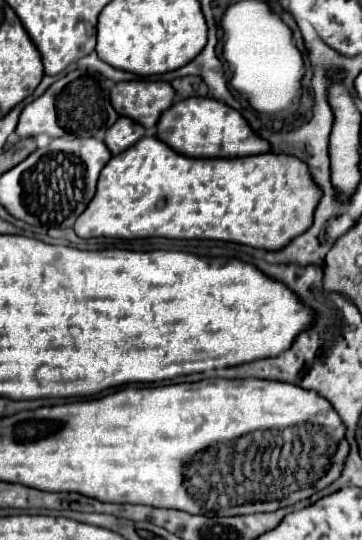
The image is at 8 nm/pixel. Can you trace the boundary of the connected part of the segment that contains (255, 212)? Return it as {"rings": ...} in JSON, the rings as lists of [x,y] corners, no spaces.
{"rings":[[[147,135],[109,159],[99,175],[93,201],[75,221],[75,233],[83,239],[219,239],[259,249],[281,249],[309,229],[321,191],[309,167],[285,153],[201,159],[181,155],[157,135]]]}

